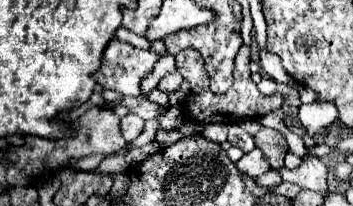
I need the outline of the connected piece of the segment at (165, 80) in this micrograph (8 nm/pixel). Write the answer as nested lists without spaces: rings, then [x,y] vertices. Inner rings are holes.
[[[175,70],[175,72],[171,72],[171,74],[165,74],[165,76],[161,78],[161,82],[159,82],[157,88],[163,90],[163,92],[175,92],[181,82],[183,82],[183,76]]]

